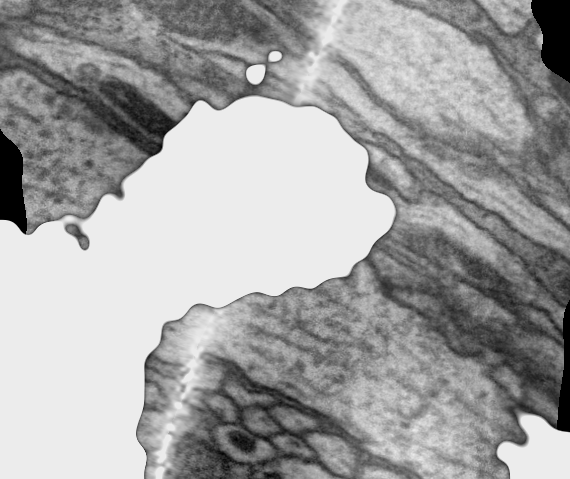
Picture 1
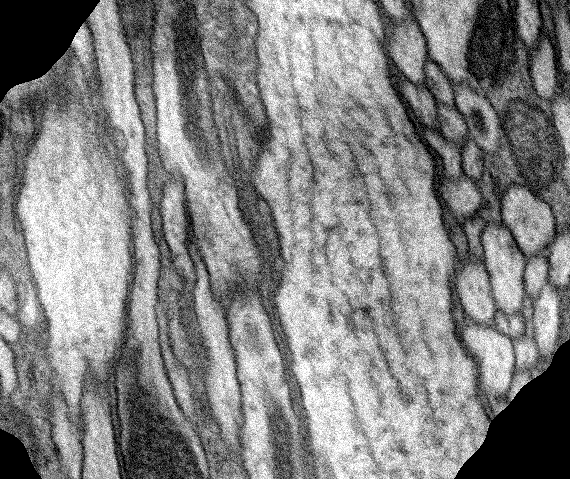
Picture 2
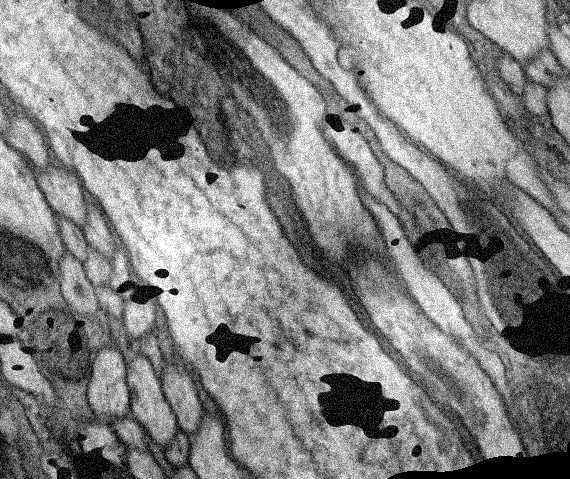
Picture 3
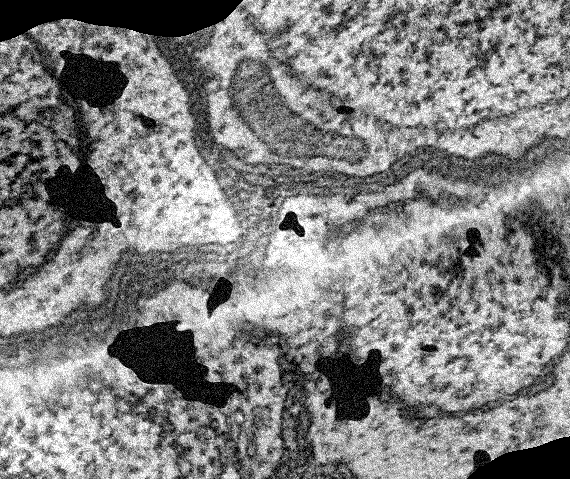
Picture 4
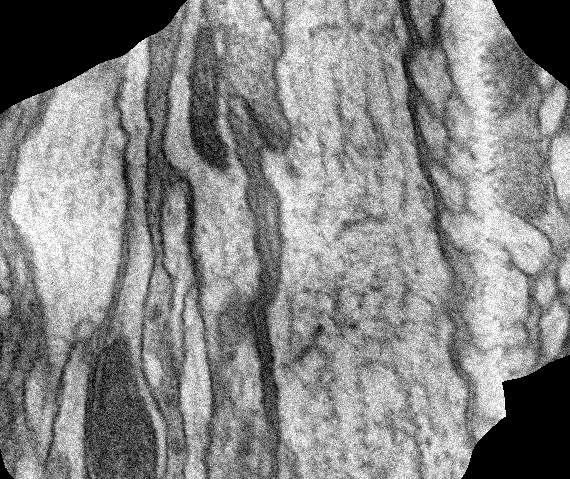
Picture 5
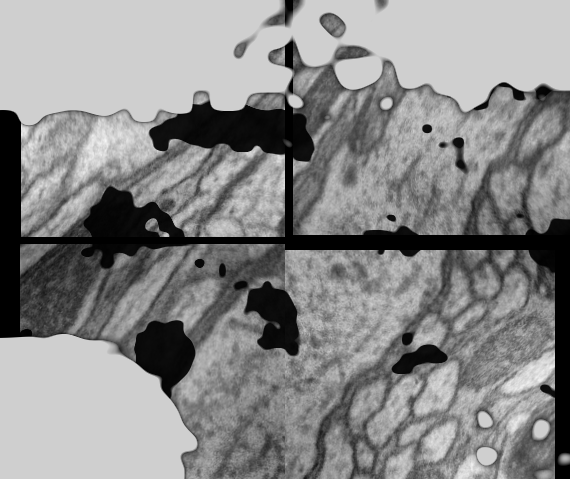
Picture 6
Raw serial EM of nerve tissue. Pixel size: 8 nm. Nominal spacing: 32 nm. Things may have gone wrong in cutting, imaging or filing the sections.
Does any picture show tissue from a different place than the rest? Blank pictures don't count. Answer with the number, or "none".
4

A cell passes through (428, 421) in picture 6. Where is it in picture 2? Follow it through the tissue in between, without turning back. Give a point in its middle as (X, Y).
(537, 268)

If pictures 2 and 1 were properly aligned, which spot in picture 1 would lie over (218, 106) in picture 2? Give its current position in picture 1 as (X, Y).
(431, 268)

